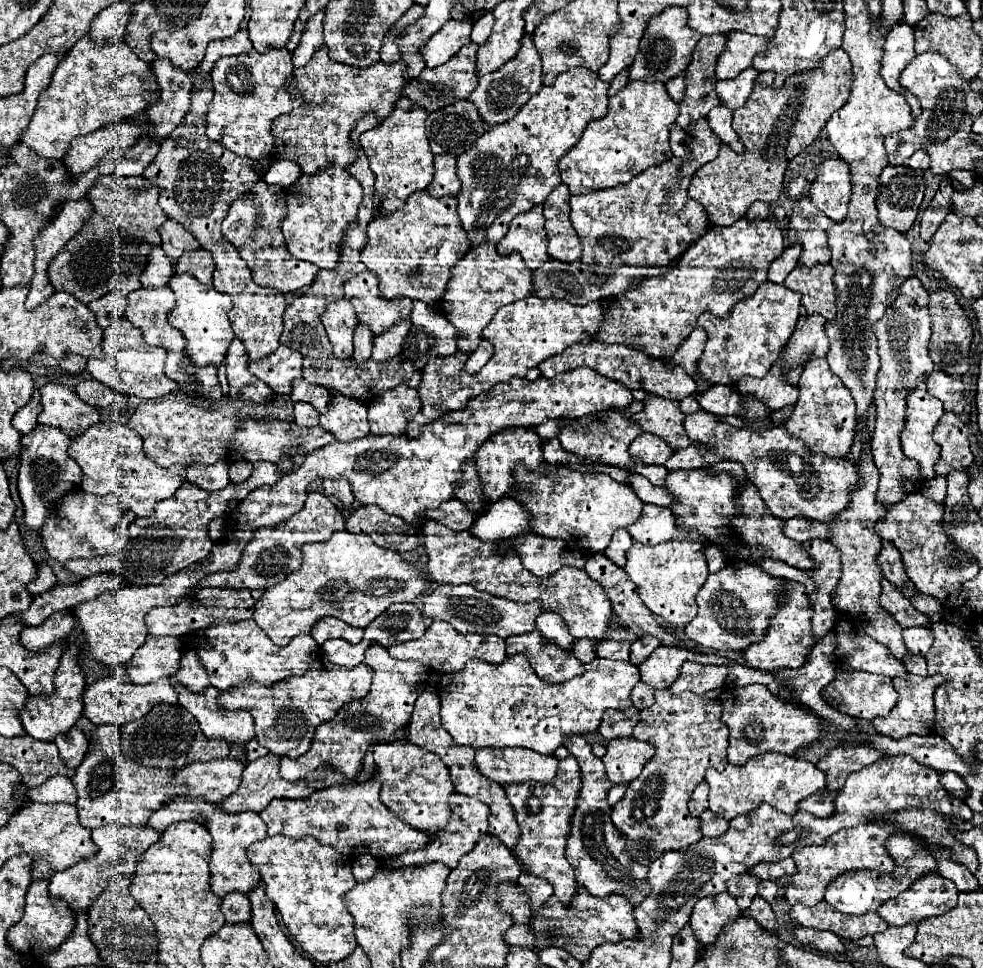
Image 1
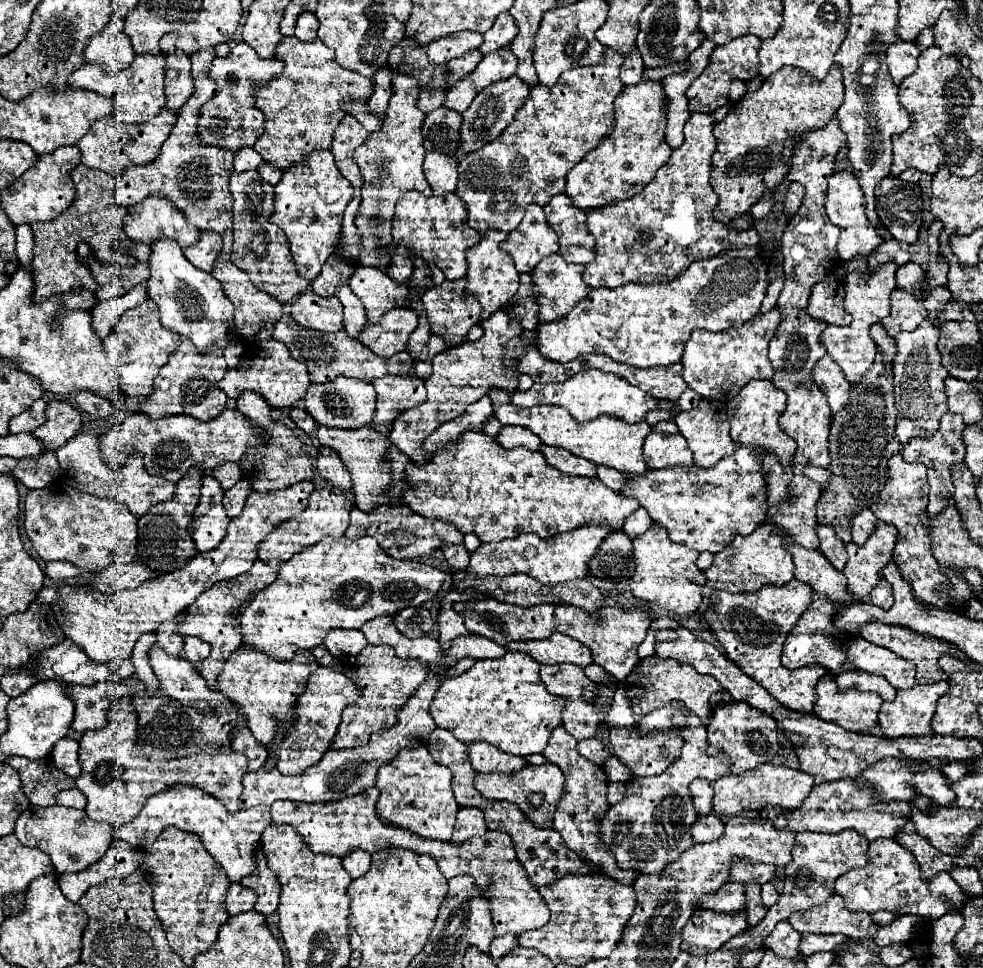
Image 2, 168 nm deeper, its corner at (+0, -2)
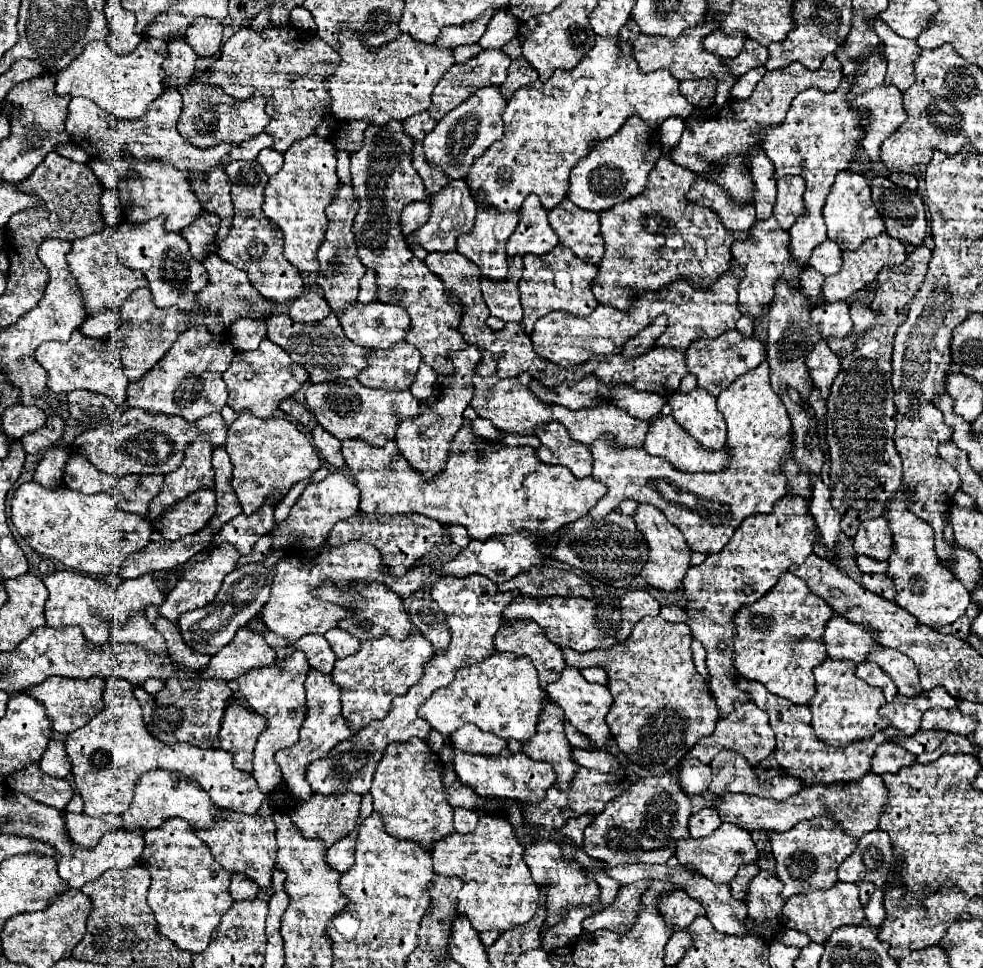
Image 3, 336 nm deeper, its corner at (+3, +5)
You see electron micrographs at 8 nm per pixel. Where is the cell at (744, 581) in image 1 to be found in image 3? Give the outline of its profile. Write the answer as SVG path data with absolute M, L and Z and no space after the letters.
M784 573L766 597L744 605L744 609L738 609L734 615L734 669L746 679L764 683L766 689L778 697L808 705L816 693L812 669L826 661L822 633L832 615L832 607L814 595L802 579Z

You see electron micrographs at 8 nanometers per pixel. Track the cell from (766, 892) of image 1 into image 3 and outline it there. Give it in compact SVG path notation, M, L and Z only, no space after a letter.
M760 871L752 883L746 889L746 899L744 903L748 905L748 919L750 921L770 921L770 925L774 927L774 933L778 933L782 927L776 927L780 923L782 917L782 883L778 877L770 875L768 871Z

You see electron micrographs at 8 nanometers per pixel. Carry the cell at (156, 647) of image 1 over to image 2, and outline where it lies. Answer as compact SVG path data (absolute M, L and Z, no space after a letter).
M183 612L177 614L171 622L165 622L159 626L157 630L157 646L159 648L165 648L171 656L179 656L181 650L183 650L183 636L177 632L177 624L183 622Z

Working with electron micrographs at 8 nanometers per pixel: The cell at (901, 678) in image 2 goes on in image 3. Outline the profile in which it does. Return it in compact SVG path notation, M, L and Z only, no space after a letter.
M882 647L874 653L870 653L868 661L880 665L886 671L886 675L896 683L900 695L918 695L922 691L914 661L910 657L906 657L904 653L900 653L898 649Z

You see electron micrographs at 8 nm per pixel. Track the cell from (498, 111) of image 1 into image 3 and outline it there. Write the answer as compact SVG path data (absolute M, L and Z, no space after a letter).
M482 87L478 93L470 95L462 105L452 109L432 133L426 135L424 153L430 163L436 163L444 169L450 179L464 179L470 165L476 157L484 155L486 149L504 135L504 121L502 111L506 109L506 99L502 97L500 87Z

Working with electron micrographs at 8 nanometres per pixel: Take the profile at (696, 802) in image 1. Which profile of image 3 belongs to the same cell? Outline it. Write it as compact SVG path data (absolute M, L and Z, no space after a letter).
M684 757L680 763L680 785L682 789L696 797L696 795L704 795L708 791L708 785L712 781L712 773L710 767L704 765L702 761L694 759L694 757Z

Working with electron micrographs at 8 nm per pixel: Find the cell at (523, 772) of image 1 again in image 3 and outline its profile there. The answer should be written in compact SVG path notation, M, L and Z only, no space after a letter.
M462 725L456 733L450 735L450 741L456 749L478 755L496 755L498 751L508 747L508 743L502 737L484 733L476 725Z

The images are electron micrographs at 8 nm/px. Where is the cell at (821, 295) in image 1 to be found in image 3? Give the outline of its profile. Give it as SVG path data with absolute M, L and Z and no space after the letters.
M820 301L812 313L810 319L814 323L822 325L822 337L844 337L852 331L852 319L848 315L848 303L838 301L838 303L828 303Z

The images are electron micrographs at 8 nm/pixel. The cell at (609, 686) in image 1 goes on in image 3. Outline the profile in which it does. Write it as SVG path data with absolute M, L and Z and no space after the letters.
M494 653L486 661L458 669L448 687L434 691L418 709L418 715L442 735L452 735L460 725L474 723L482 731L494 733L502 739L516 739L520 743L534 737L538 715L544 709L546 693L538 685L538 673L528 657L514 657L514 653Z

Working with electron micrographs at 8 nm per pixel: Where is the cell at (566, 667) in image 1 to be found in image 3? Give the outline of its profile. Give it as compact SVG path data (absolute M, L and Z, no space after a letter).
M566 665L560 679L550 683L548 687L544 687L544 691L548 693L552 703L562 707L566 719L570 721L570 725L574 729L578 729L580 733L586 733L592 739L592 743L596 745L596 749L606 749L610 731L608 731L608 725L604 723L604 717L612 705L612 693L608 691L608 687L598 685L598 683L586 683L578 669Z

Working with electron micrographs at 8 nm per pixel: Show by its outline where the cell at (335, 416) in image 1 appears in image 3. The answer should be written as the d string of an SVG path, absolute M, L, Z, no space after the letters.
M464 419L462 427L454 435L450 443L450 453L444 465L444 471L426 479L418 473L400 453L396 441L388 441L386 447L374 447L368 441L342 441L342 455L346 459L346 467L360 489L360 511L372 515L394 515L394 513L420 513L430 519L436 519L446 525L462 525L468 529L470 539L486 541L494 535L508 535L520 529L528 529L538 535L548 535L558 531L562 525L568 525L580 517L584 517L598 499L604 497L606 485L596 481L594 477L578 479L570 473L570 469L562 465L542 465L536 457L536 449L532 447L506 447L506 449L488 449L482 457L478 457L478 449L474 449L474 441L478 435L472 429L472 421Z

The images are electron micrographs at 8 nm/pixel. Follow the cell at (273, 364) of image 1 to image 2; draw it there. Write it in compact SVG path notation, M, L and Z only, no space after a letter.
M265 340L265 342L253 344L249 350L243 352L239 364L235 368L227 370L225 378L219 382L219 388L225 390L225 394L229 398L237 400L245 390L251 390L251 392L265 396L265 400L271 408L293 406L297 400L301 400L305 396L309 386L311 386L311 380L309 380L309 372L305 368L305 364L291 358L285 344L281 344L277 340Z

